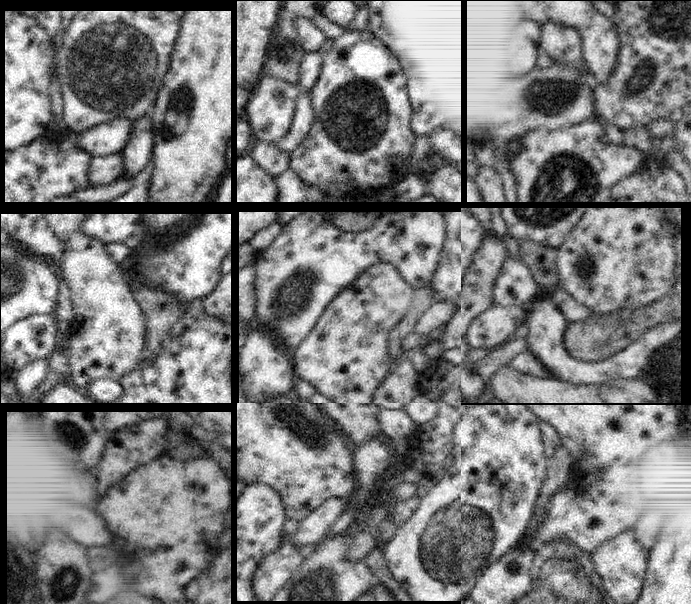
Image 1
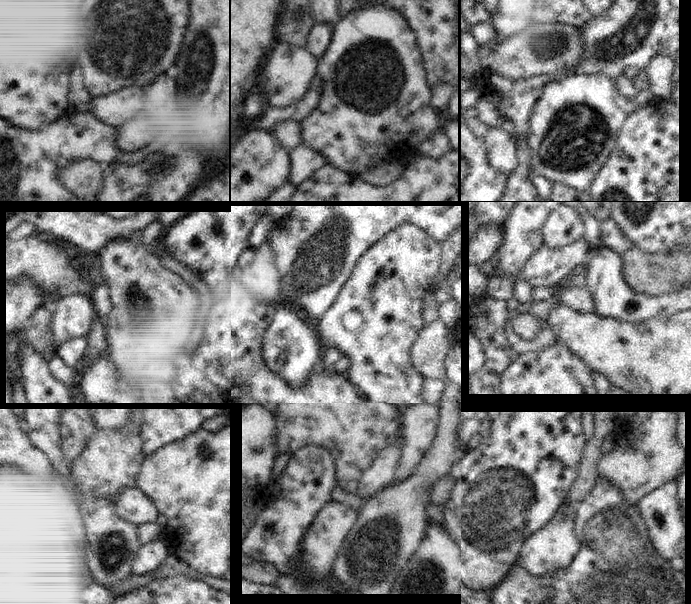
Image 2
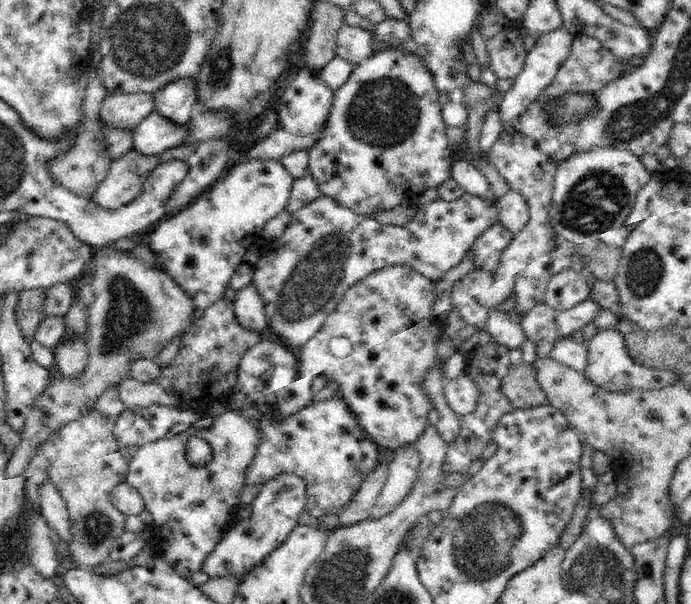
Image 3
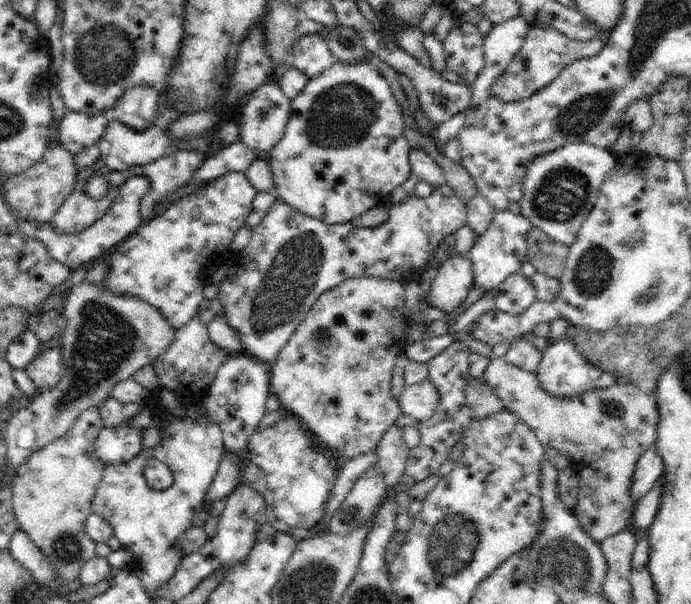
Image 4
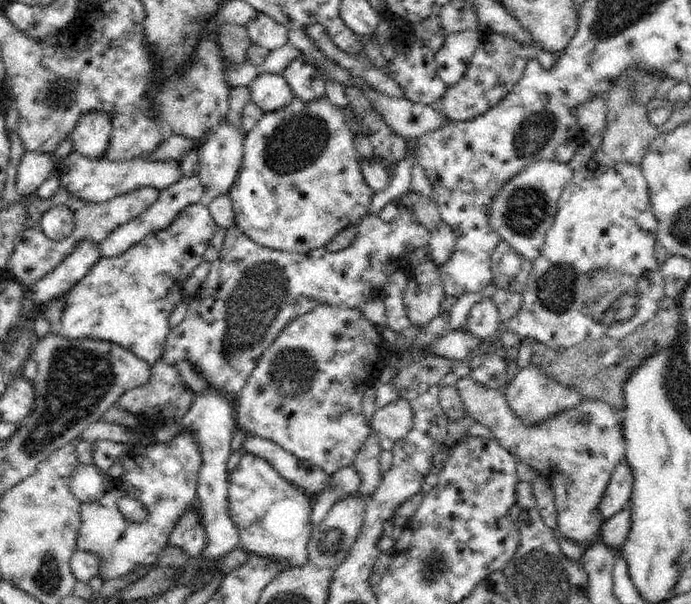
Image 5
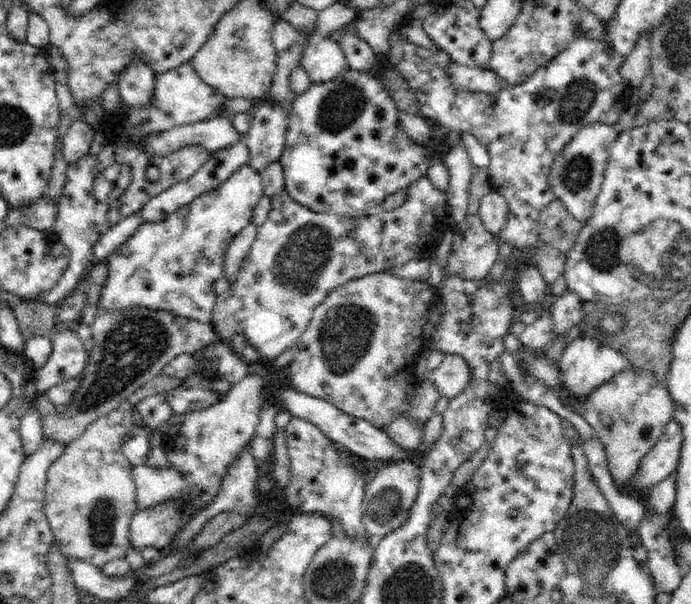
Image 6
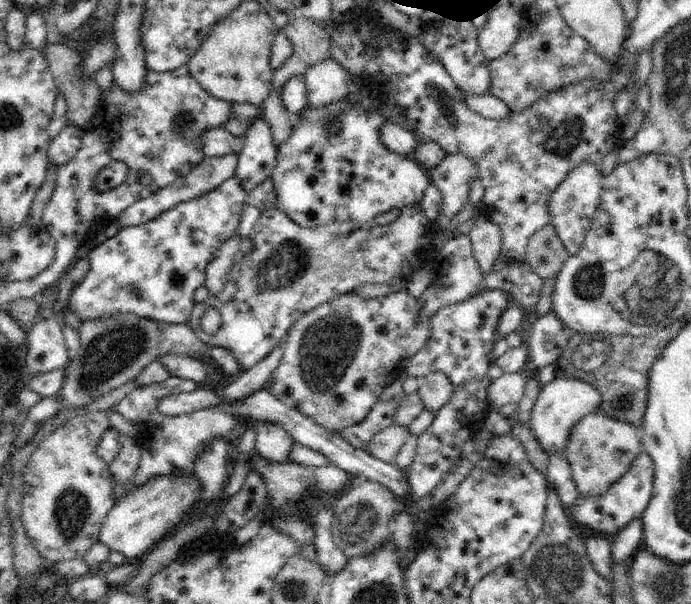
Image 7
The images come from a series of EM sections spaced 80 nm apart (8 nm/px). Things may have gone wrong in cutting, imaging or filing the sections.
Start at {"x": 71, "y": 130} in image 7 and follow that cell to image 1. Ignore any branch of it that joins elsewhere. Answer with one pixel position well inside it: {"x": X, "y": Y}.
{"x": 109, "y": 138}

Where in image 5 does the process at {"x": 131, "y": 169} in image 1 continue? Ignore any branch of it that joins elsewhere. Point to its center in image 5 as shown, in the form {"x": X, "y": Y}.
{"x": 92, "y": 137}

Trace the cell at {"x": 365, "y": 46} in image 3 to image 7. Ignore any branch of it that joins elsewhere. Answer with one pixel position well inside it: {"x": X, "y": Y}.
{"x": 328, "y": 82}

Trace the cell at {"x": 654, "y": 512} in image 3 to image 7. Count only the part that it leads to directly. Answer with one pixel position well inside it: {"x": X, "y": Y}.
{"x": 601, "y": 450}

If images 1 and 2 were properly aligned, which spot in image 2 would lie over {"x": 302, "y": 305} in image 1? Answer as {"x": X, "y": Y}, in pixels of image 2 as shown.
{"x": 329, "y": 265}

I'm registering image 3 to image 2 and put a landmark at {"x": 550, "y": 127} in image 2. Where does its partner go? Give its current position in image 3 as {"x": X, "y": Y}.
{"x": 569, "y": 186}

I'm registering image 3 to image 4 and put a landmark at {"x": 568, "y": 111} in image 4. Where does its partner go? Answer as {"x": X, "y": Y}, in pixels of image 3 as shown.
{"x": 606, "y": 123}

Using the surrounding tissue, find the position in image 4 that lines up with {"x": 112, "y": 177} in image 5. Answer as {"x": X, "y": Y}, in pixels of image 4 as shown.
{"x": 153, "y": 142}

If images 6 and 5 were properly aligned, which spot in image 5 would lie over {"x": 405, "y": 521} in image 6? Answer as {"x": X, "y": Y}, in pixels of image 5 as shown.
{"x": 352, "y": 561}

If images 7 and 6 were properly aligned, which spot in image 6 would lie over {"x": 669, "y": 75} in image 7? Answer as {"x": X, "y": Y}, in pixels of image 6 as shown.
{"x": 671, "y": 41}

